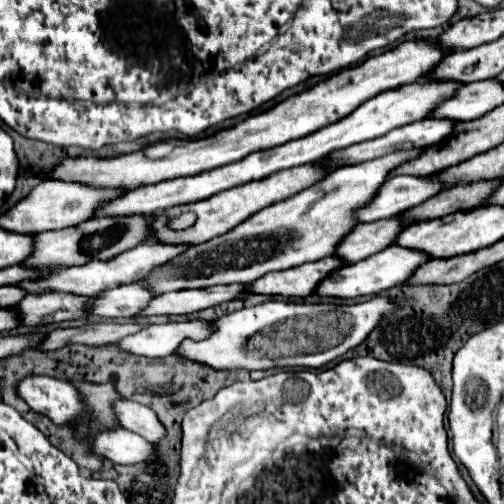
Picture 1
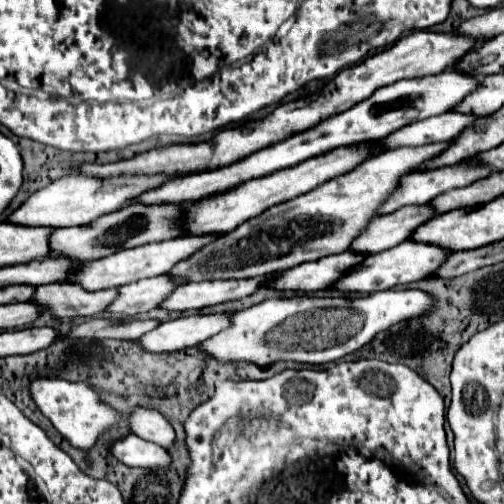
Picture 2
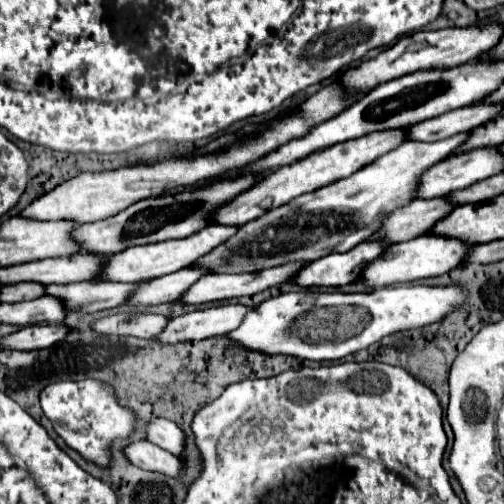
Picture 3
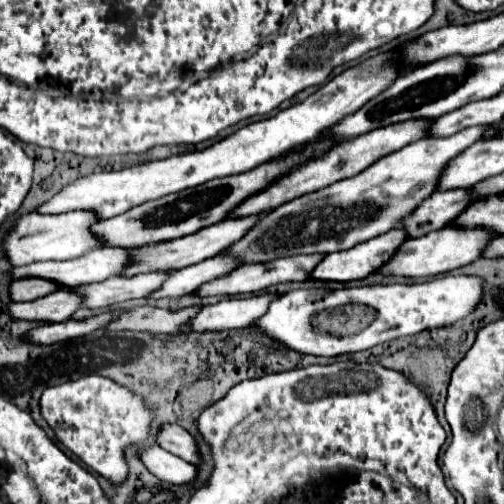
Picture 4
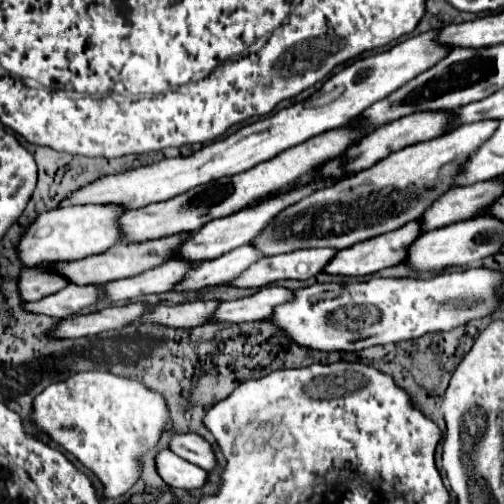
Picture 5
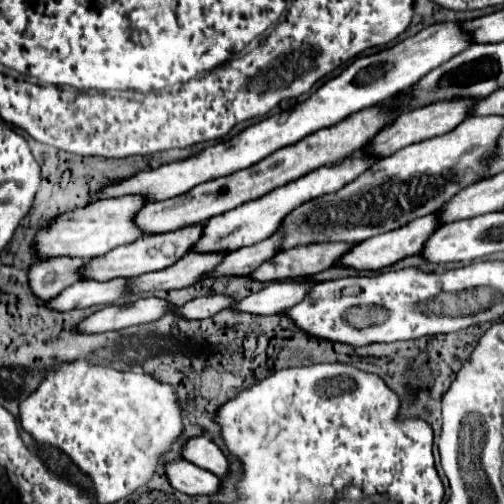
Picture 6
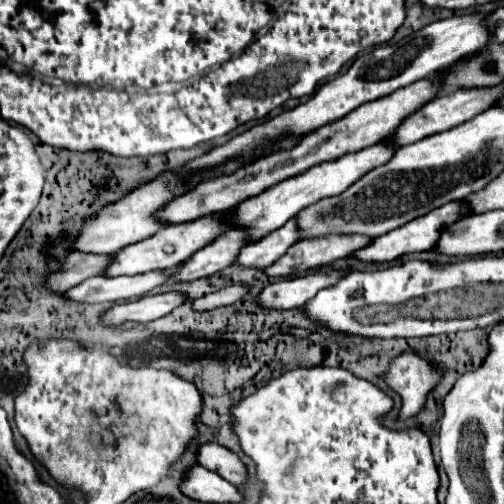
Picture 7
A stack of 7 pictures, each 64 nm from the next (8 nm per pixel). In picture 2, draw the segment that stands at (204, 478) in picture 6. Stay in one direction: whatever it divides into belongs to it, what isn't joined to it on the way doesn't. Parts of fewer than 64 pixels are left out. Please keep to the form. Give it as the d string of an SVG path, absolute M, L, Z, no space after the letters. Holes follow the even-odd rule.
M128 434L114 444L110 444L110 454L120 460L126 466L142 466L142 468L154 468L154 466L166 466L170 460L168 452L148 440L138 438L136 434Z

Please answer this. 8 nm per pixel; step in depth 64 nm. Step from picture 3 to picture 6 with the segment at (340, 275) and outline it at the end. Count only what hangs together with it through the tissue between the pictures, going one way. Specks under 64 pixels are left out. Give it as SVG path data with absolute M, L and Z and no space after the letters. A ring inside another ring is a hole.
M428 214L420 220L412 220L412 224L406 224L402 228L396 228L392 232L386 232L386 234L380 234L376 238L368 238L364 242L358 242L354 244L348 252L344 252L344 256L340 256L340 260L336 264L340 266L346 266L346 268L352 268L352 270L360 270L360 272L374 272L374 270L382 270L382 268L388 268L392 264L396 264L398 260L406 258L406 256L412 256L412 254L418 254L422 244L428 240L428 236L438 228L438 220L434 214Z

